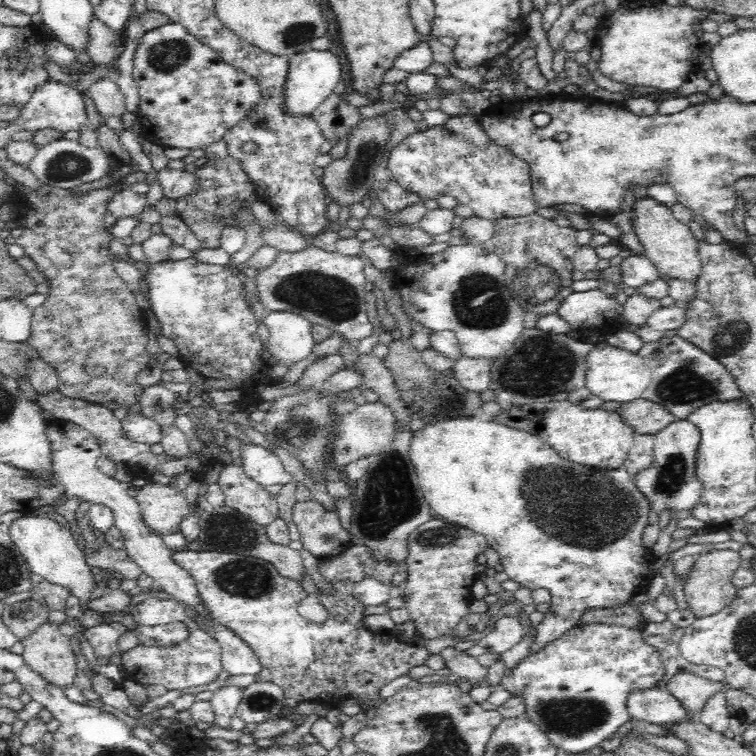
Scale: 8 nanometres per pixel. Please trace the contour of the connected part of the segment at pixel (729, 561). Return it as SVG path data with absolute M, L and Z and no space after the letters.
M720 550L697 556L695 571L691 574L691 579L685 584L683 591L688 603L687 610L697 619L718 616L724 611L726 606L733 604L736 600L737 591L730 583L730 576L740 567L740 562L746 556L746 552L734 552L734 550Z

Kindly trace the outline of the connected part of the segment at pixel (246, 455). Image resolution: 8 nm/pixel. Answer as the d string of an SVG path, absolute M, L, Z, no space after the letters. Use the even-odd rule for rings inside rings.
M244 444L241 459L246 476L262 487L274 485L286 488L294 480L282 461L270 449L261 445Z

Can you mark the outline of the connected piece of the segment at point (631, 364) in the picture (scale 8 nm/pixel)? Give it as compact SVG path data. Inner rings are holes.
M602 340L592 345L586 358L586 364L585 387L594 396L602 398L604 402L629 403L643 398L643 392L648 388L653 377L651 368L640 356L627 350L614 348Z

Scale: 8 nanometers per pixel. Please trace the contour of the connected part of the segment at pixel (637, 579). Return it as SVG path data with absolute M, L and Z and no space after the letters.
M483 416L434 421L425 429L422 428L414 432L409 454L415 467L419 488L426 498L432 519L441 519L462 525L471 532L482 536L487 541L487 545L498 552L500 556L498 562L502 564L503 572L510 580L515 580L521 586L530 588L531 591L546 588L552 595L549 602L550 608L544 613L542 622L537 624L536 638L530 649L535 648L536 645L546 644L548 640L554 640L556 636L560 636L568 628L572 628L574 624L581 622L586 610L615 608L629 603L630 598L644 590L650 578L654 576L654 573L650 571L652 570L650 566L656 564L658 557L653 554L652 549L646 548L642 541L643 532L649 525L648 517L653 506L650 499L638 489L635 480L622 467L605 470L568 462L568 460L562 459L556 451L552 451L550 447L546 446L538 436L515 428L498 426L496 423L488 422L486 417Z

